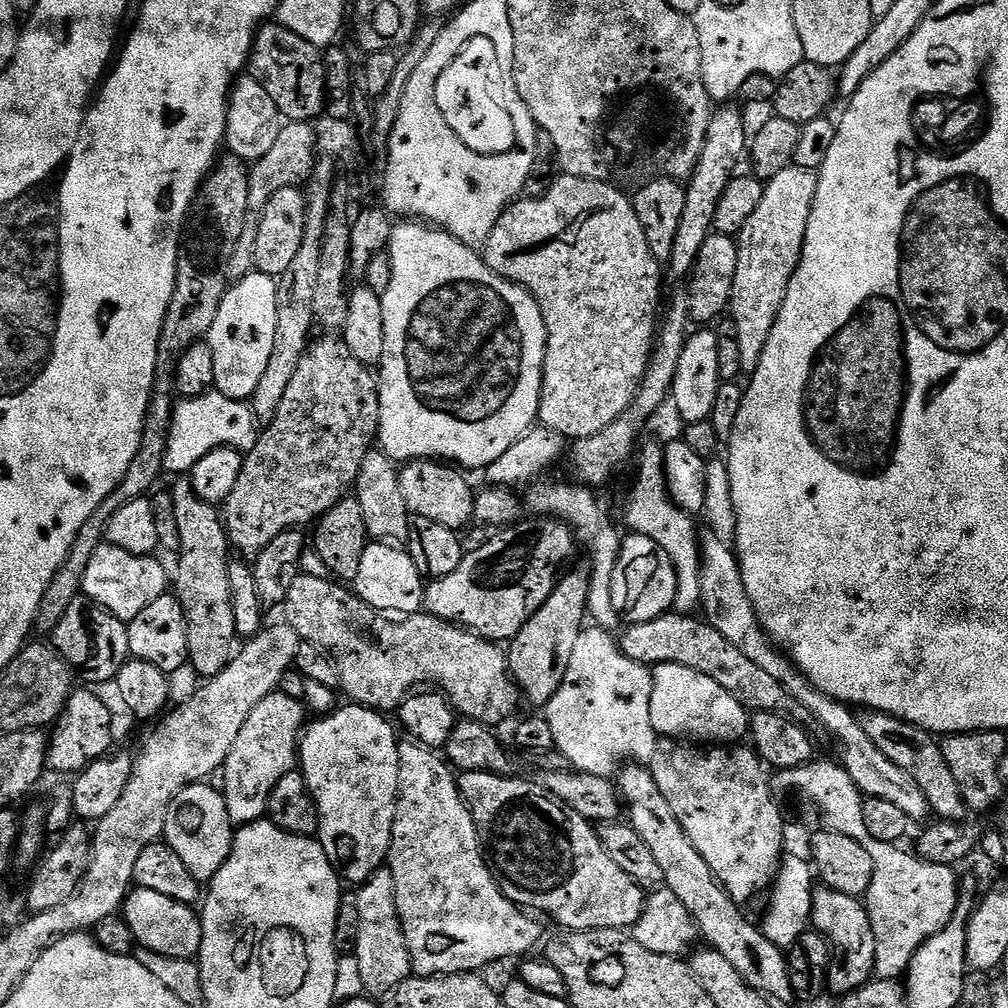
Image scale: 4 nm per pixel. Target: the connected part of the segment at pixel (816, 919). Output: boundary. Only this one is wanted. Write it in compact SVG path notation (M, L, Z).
M817 887L812 893L811 927L828 941L834 959L828 965L827 991L843 998L858 989L875 973L875 936L865 905L857 897L838 894L833 888Z

